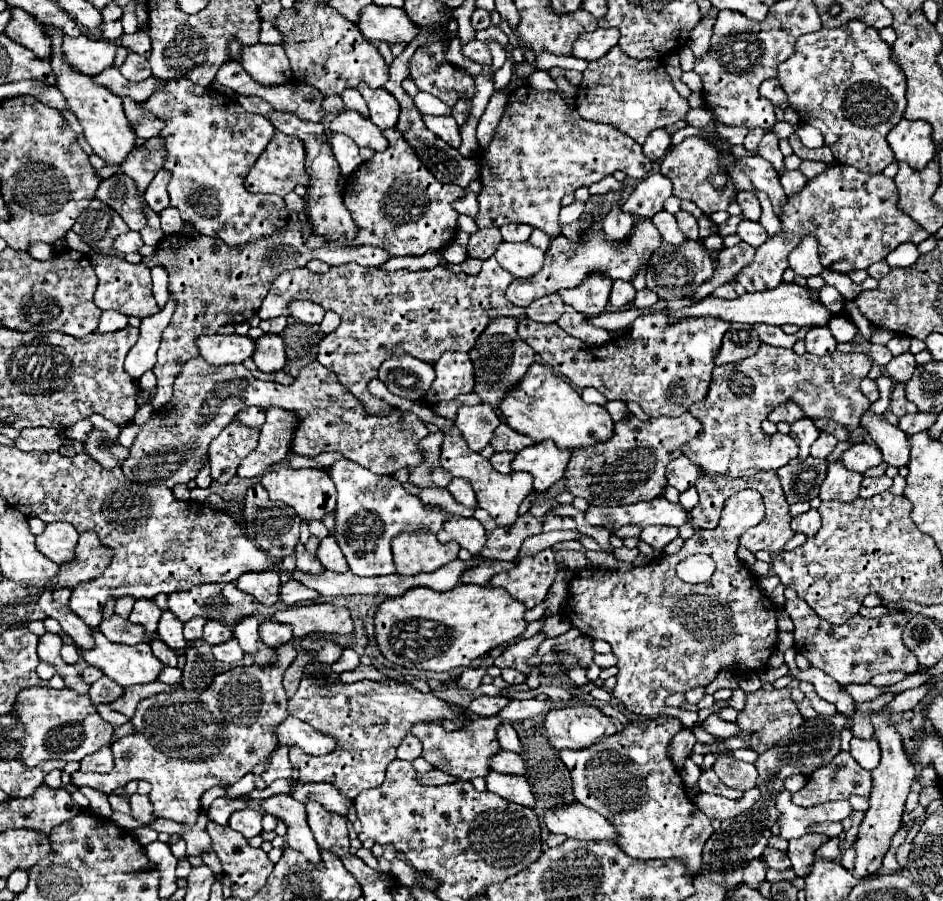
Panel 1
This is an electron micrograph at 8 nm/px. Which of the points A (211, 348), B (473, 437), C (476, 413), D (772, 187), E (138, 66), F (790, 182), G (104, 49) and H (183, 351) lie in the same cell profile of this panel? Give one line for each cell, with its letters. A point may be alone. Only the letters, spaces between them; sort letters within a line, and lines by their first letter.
A
B C
D
E
F
G
H

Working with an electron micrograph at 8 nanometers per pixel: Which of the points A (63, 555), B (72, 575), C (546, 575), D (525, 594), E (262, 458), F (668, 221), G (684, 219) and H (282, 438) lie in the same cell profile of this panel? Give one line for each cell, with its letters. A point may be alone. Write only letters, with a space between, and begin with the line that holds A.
A
B
C D
E H
F
G

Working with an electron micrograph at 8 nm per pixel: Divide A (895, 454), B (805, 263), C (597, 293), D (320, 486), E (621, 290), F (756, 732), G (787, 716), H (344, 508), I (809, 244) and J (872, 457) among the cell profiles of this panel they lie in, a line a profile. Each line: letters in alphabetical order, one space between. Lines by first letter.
A
B I
C
D
E
F G
H
J

